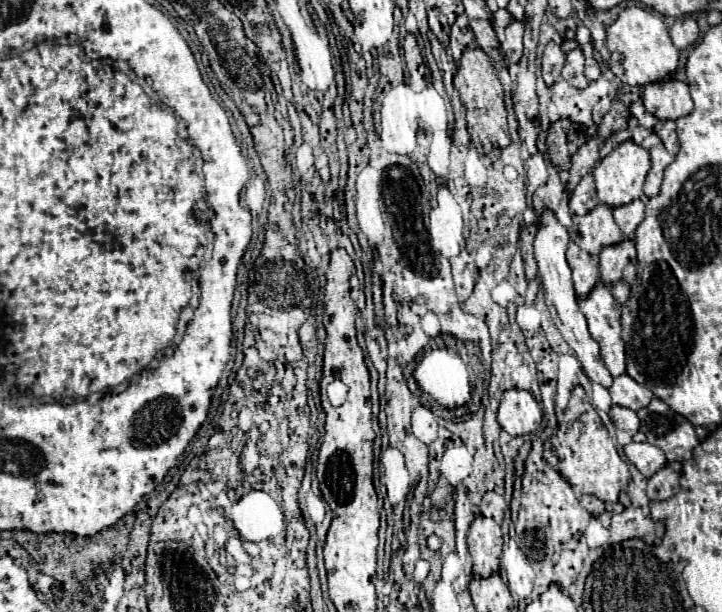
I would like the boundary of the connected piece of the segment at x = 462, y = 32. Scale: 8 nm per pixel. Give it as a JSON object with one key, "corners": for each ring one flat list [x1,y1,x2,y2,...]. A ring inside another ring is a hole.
{"corners":[[461,14,461,16,457,16,455,24,451,26,451,52,453,52,453,58,459,60,463,48,469,46,471,42,473,42,473,30,469,28,467,14]]}

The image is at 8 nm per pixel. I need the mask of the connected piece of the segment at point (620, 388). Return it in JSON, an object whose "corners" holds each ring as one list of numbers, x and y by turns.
{"corners":[[621,374,613,380,613,386,609,388,609,394,611,394,613,404,625,406,625,408,631,408,631,410,639,410,639,408,647,406,653,398,653,394,645,386,637,384,627,374]]}

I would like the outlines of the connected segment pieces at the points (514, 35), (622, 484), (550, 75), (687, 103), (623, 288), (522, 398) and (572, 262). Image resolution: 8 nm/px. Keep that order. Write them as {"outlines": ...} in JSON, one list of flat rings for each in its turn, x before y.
{"outlines":[[[511,20,507,24,507,40,501,44,501,50,505,54,507,64,519,62,523,54,523,22]],[[581,386,573,388,569,404,563,412,563,422,559,422,557,430,543,448,544,459,581,494,593,494,603,502,617,502,619,492,629,484,627,464,619,456,613,438,595,408,589,404,589,398]],[[549,42,549,44,545,46,543,62,541,62,543,80,545,80,547,86,551,86,551,84,561,76,563,64,565,64,565,52,563,52,555,42]],[[667,78,645,86,643,104,659,120,677,120,693,110,693,100,685,82]],[[617,280,617,282,609,284,609,290,613,292,613,296,615,296,617,302,625,302,629,298,629,286,623,280]],[[505,390,499,400,497,420,505,432,511,436,523,436,535,432,543,420,543,412,527,390]],[[569,244,567,250,567,260,569,266,573,270,573,284,575,284,575,292,579,296,585,296,593,284,597,284,599,280,599,270,597,266,591,262,591,256,587,252,583,252,577,244]]]}

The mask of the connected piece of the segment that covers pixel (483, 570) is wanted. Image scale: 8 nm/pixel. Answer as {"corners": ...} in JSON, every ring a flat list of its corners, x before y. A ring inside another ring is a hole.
{"corners":[[477,516,467,534,467,546,469,554,473,558,473,572,477,576,491,576,499,570,499,558,501,558,501,526,493,518]]}

